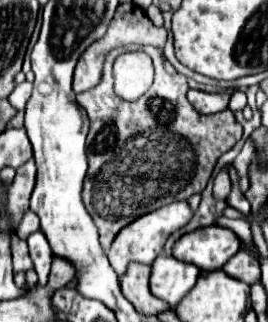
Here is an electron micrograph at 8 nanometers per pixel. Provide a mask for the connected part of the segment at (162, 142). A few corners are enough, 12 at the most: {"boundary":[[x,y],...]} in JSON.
{"boundary":[[156,70],[142,98],[102,82],[90,120],[82,202],[110,248],[142,214],[200,194],[242,138],[206,116],[186,76]]}

